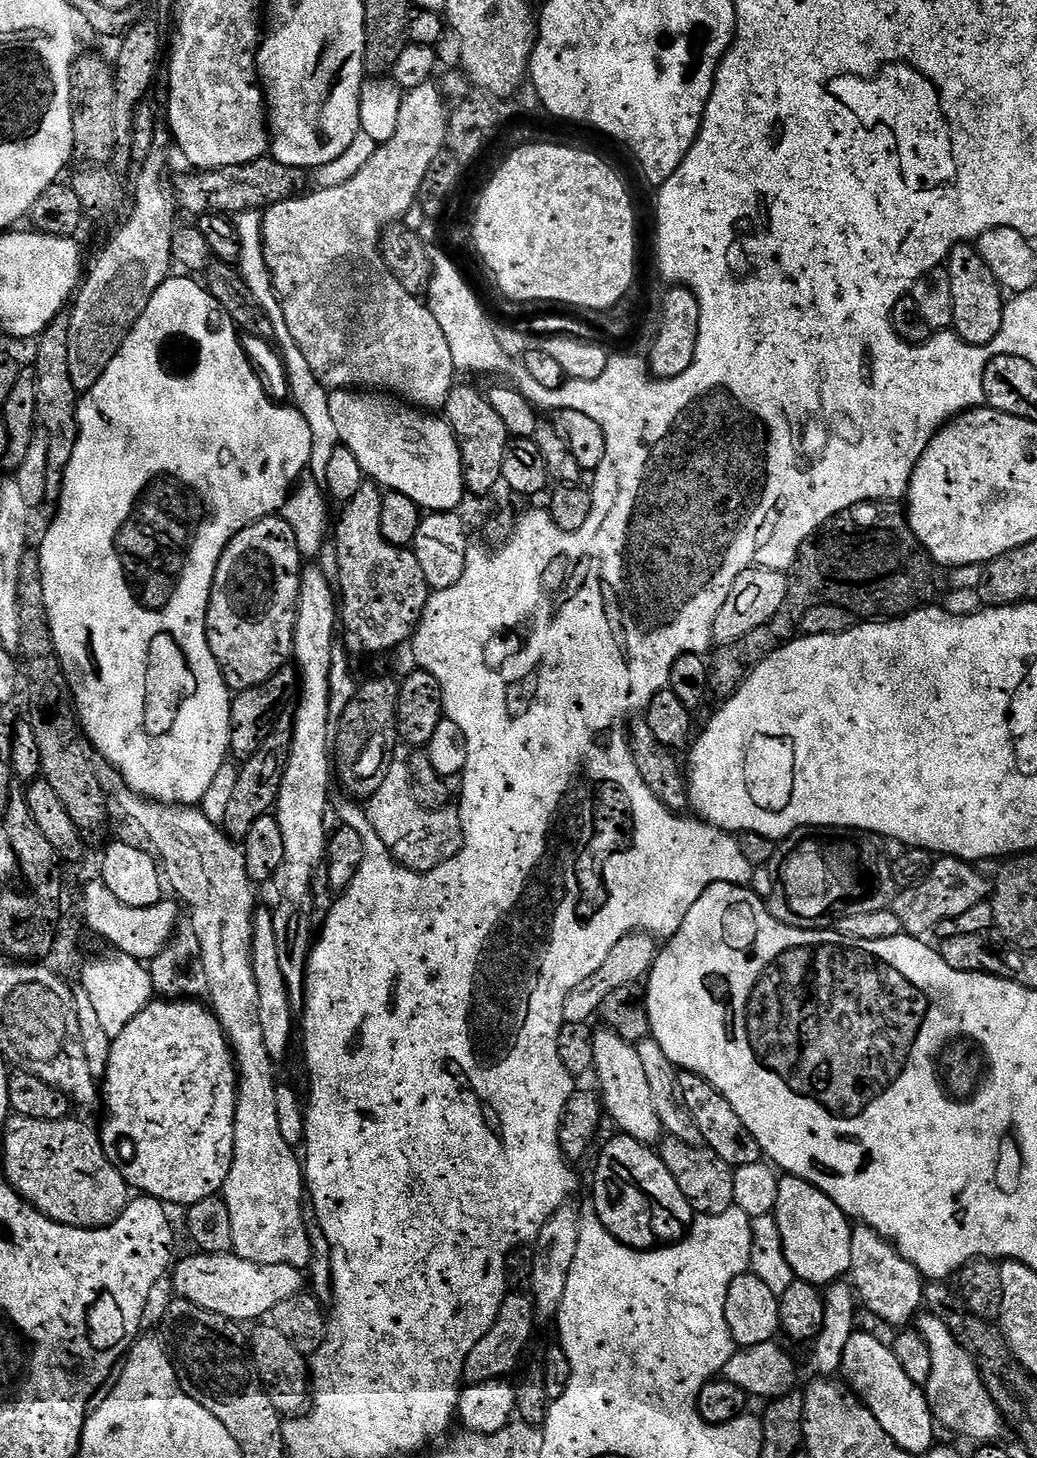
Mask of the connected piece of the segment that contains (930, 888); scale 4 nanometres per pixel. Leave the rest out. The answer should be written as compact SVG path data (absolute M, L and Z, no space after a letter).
M946 856L933 863L926 882L905 888L899 895L896 901L891 901L890 907L900 919L901 929L909 936L924 938L942 922L958 918L958 914L966 914L966 910L985 903L990 896L990 880L979 872L975 863Z

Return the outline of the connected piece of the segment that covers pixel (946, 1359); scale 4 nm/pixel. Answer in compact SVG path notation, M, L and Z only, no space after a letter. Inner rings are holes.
M931 1314L919 1317L918 1331L930 1346L930 1382L926 1385L928 1405L932 1407L933 1417L941 1425L945 1424L952 1432L976 1442L996 1442L1000 1431L1006 1425L1005 1417L996 1405L996 1399L988 1392L980 1377L974 1357L954 1338L954 1334L942 1322Z

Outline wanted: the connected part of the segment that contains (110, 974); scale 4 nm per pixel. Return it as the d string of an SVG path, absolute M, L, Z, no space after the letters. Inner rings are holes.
M111 954L94 961L85 961L80 986L86 990L108 1037L115 1039L154 998L153 982L147 967L129 956Z

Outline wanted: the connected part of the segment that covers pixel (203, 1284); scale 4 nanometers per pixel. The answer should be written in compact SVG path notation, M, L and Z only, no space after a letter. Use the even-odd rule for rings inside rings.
M232 1252L195 1255L188 1256L181 1264L179 1261L175 1265L175 1295L237 1322L259 1321L259 1316L267 1317L274 1310L274 1306L301 1295L306 1288L305 1273L294 1266L255 1264Z

